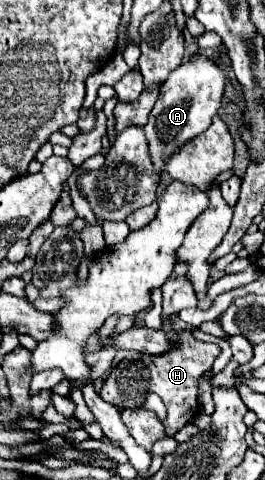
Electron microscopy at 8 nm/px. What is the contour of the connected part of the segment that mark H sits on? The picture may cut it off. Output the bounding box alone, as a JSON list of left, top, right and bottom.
[101,330,221,436]

